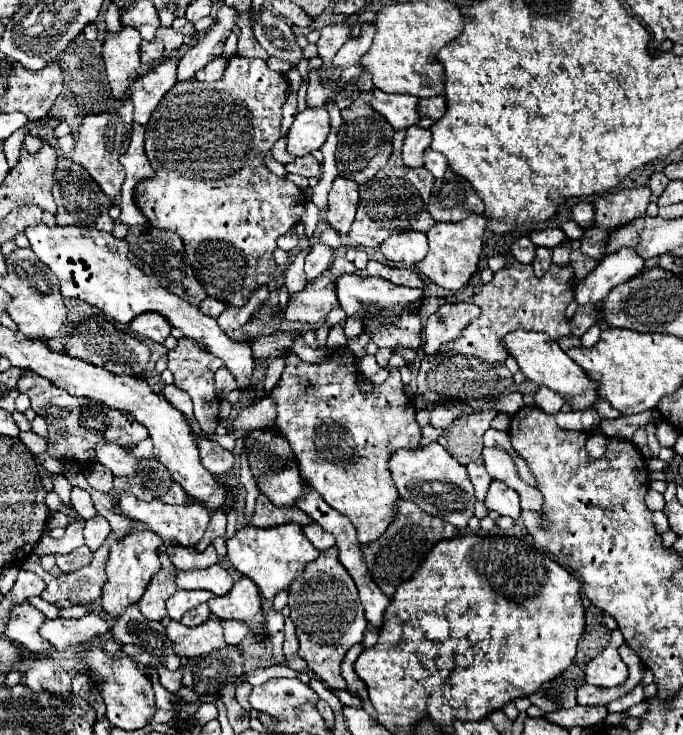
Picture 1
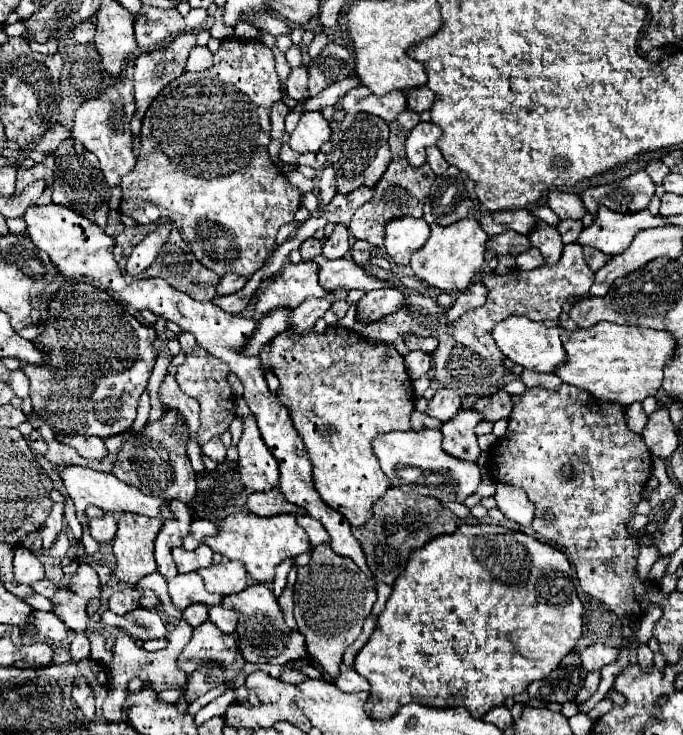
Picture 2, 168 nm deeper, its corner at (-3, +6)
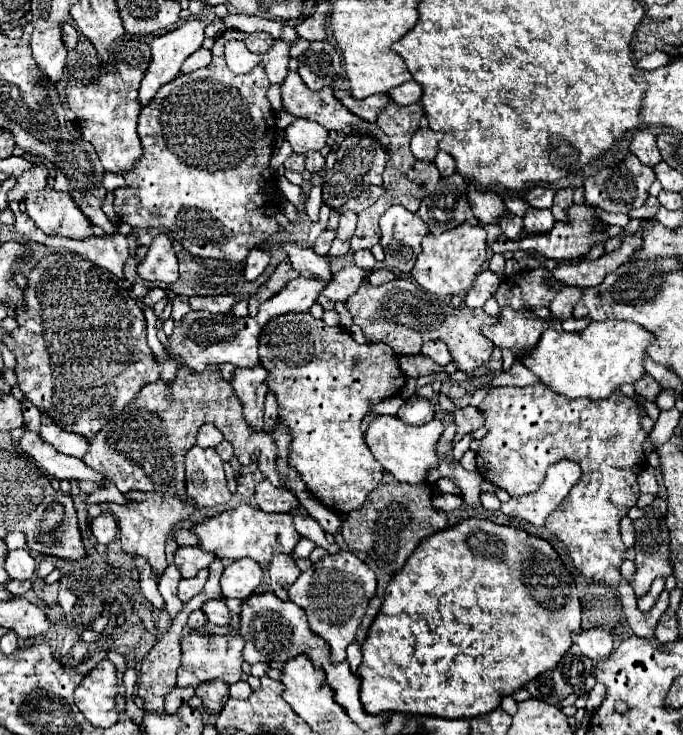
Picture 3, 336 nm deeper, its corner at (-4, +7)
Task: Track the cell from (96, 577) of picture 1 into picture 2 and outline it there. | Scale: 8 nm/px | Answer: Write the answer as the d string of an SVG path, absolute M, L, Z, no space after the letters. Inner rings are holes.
M42 579L40 583L34 583L34 585L32 585L32 589L34 589L36 593L40 593L40 595L44 595L44 597L52 599L52 595L58 591L58 585L56 585L56 583L52 583L50 579Z

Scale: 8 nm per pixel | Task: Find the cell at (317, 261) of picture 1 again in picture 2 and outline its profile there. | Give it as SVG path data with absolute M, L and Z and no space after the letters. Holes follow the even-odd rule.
M336 225L332 235L326 239L322 255L328 259L340 259L344 257L344 251L350 251L350 237L346 225Z

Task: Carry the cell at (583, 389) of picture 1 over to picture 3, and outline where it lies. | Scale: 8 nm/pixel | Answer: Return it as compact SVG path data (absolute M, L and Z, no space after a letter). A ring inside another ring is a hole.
M501 308L499 322L481 328L481 332L497 348L509 348L517 352L533 348L539 342L543 330L547 330L549 326L553 326L551 320L543 320L529 310Z

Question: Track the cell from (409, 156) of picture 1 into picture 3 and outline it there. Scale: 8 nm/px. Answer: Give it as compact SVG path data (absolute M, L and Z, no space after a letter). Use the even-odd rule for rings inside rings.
M421 128L415 132L415 136L411 138L411 152L415 154L417 160L423 160L423 162L433 162L439 148L439 140L441 140L443 132L435 132L431 128Z

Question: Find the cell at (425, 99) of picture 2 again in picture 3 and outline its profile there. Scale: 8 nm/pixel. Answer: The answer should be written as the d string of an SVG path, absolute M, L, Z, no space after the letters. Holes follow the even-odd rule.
M409 80L401 86L395 86L391 88L389 92L389 98L395 102L395 104L401 104L401 106L407 106L407 104L417 104L421 100L421 86L415 82L415 80Z

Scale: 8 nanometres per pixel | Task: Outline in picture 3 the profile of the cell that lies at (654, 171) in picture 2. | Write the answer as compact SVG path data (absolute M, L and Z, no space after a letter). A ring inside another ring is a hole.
M645 130L645 132L635 132L633 134L633 140L629 144L629 150L643 162L643 164L649 164L649 166L655 166L661 162L661 154L659 154L659 148L655 144L655 136Z

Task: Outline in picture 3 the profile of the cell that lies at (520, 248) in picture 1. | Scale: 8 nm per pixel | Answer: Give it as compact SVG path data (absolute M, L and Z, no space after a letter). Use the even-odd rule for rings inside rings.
M509 212L509 216L503 216L503 218L501 218L501 230L507 234L509 240L517 240L515 232L517 232L517 230L523 230L523 224L521 224L521 222L523 222L523 220L521 220L519 216L511 214L511 212Z

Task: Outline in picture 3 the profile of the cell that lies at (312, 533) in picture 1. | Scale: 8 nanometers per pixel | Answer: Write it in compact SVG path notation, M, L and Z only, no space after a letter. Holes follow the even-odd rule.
M293 510L293 522L295 522L295 530L299 532L299 536L313 540L321 548L329 548L325 532L323 532L323 528L321 528L321 524L317 520L313 520L311 516L301 514L299 510Z

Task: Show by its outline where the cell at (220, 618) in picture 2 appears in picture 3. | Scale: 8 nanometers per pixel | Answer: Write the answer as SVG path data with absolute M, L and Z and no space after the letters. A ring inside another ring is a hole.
M207 600L207 602L201 606L201 610L205 612L205 616L207 616L207 620L209 620L211 624L225 626L225 624L231 622L231 612L229 612L229 608L225 606L223 600Z

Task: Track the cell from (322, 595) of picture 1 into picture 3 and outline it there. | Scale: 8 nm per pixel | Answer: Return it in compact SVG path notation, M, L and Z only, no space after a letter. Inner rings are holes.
M337 552L321 558L309 570L301 572L289 590L289 600L301 606L309 616L309 626L331 646L331 660L343 662L347 646L355 640L357 626L377 588L373 570L351 552Z

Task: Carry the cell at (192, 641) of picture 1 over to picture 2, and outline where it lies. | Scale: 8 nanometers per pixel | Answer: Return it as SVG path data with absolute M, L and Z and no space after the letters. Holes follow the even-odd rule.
M206 621L192 631L190 643L178 657L178 667L186 675L190 675L200 663L206 661L216 661L228 667L236 659L236 651L238 651L236 637L222 633L216 625Z

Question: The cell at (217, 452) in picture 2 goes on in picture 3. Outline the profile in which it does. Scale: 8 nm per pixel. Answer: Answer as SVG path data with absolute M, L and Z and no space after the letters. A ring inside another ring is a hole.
M203 424L197 434L197 444L203 448L215 448L223 440L223 434L213 424Z

